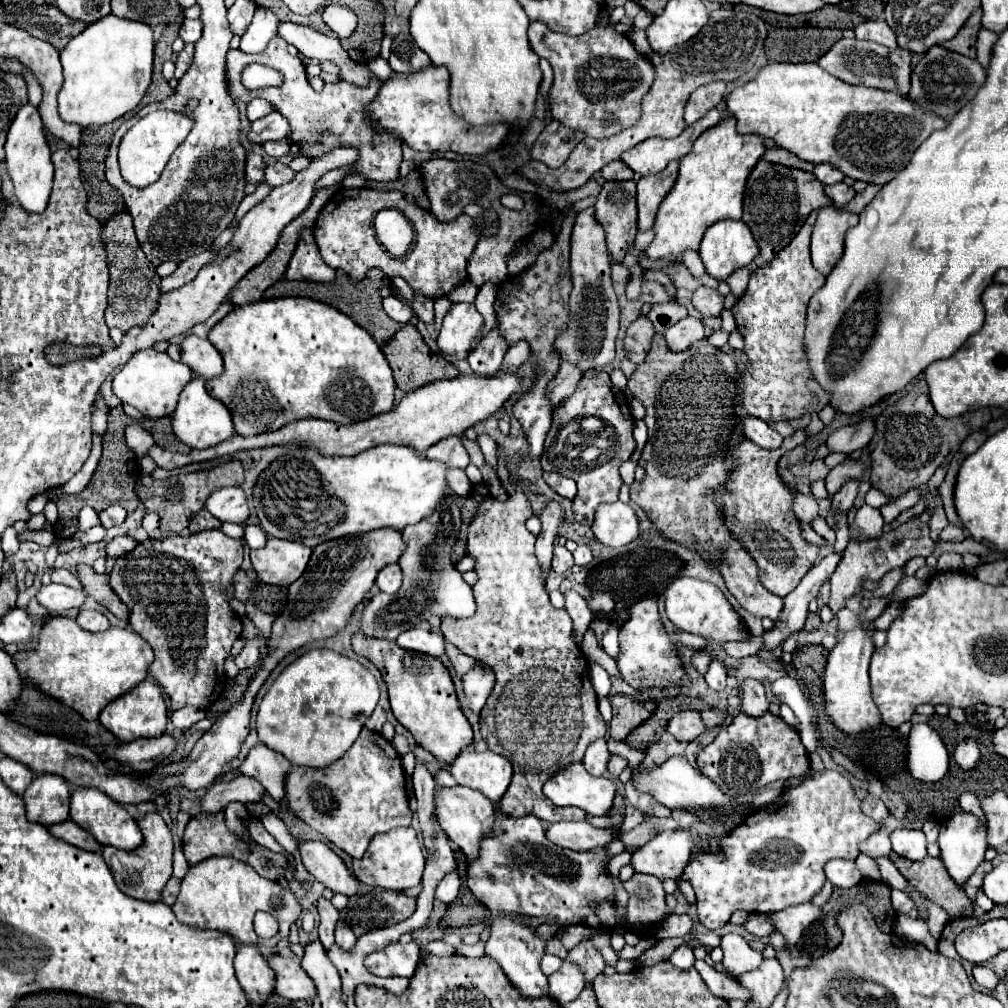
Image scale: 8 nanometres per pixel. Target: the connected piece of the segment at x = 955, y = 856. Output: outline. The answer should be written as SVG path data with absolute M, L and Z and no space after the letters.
M960 812L942 822L938 844L942 850L940 858L950 878L956 880L958 886L964 886L984 860L984 852L988 848L986 828L976 816Z

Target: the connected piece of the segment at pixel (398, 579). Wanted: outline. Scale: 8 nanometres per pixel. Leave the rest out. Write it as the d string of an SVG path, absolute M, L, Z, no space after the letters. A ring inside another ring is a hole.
M390 564L390 566L384 566L376 578L376 586L382 590L382 592L388 592L388 594L394 594L398 592L402 584L402 568L398 564Z

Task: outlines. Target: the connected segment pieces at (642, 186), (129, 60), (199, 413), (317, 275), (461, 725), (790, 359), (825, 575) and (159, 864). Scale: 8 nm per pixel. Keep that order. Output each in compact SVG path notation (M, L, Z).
M678 160L670 162L670 166L654 176L642 176L638 180L638 228L648 230L656 220L656 210L660 200L668 196L678 178Z
M108 14L106 18L86 26L84 32L74 36L66 48L60 50L64 68L64 86L58 94L60 118L80 126L94 126L114 122L134 110L150 86L152 56L152 28L144 22Z
M196 376L194 380L190 380L190 382L186 384L186 388L182 390L172 420L174 420L174 422L172 422L174 434L176 434L184 444L188 444L190 448L198 448L198 450L216 446L216 444L220 444L220 442L224 442L224 440L228 440L230 436L236 434L236 430L234 430L234 426L232 426L232 416L228 414L228 408L226 408L220 400L212 398L212 396L206 392L206 382L204 382L204 378L200 378L200 376Z
M302 228L298 246L286 270L288 280L310 280L310 282L332 282L334 270L320 258L312 228Z
M362 632L354 634L352 648L358 656L368 658L380 670L388 686L392 714L414 736L418 746L428 750L440 762L452 764L456 756L472 744L472 726L456 698L450 672L438 658L408 652L390 640L364 638Z
M814 210L806 218L800 232L784 250L780 250L780 254L776 254L770 266L762 266L752 274L744 296L732 308L748 358L748 366L740 375L740 404L747 414L764 422L802 418L804 414L822 410L830 398L812 378L802 348L808 300L826 282L824 274L820 274L810 260L810 234L816 214L818 212Z
M830 552L818 566L810 568L810 572L802 578L802 582L784 598L780 620L774 624L774 628L764 632L762 636L766 650L778 648L790 634L802 630L806 622L806 614L808 614L808 602L818 596L820 586L832 576L840 558L842 554Z
M150 812L144 814L140 820L136 820L138 826L142 828L142 836L144 842L142 846L138 846L136 850L118 850L112 846L104 846L102 856L114 876L116 886L138 900L146 900L146 902L156 902L160 900L162 888L166 886L166 882L172 876L172 854L174 854L174 842L172 842L172 834L170 828L166 826L166 822L162 820L162 816L158 812Z

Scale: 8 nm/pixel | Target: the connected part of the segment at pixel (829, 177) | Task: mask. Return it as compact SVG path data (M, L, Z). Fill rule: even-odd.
M816 164L814 166L814 176L822 182L822 184L836 184L844 180L844 174L834 168L832 164Z

